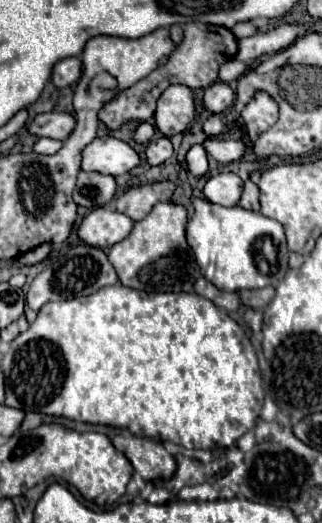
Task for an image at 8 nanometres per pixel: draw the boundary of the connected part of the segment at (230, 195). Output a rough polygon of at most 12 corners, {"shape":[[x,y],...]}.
{"shape":[[235,173],[211,177],[205,199],[225,207],[237,205],[243,181]]}

